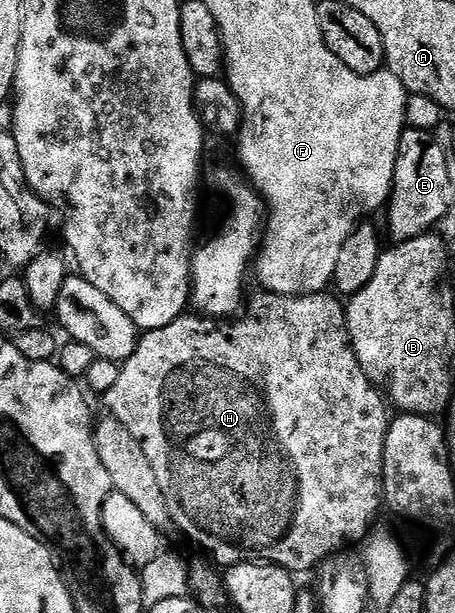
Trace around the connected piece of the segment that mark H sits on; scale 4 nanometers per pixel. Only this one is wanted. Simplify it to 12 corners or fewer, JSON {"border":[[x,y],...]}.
{"border":[[325,291],[144,332],[103,396],[214,564],[382,510],[386,396]]}

